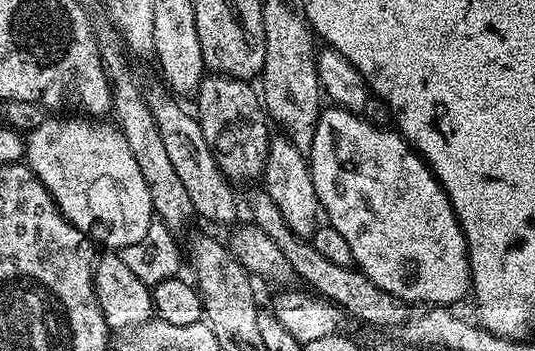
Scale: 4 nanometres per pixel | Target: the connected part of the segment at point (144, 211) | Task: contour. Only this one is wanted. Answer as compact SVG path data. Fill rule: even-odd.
M83 116L48 117L40 127L26 135L25 164L35 173L37 180L41 180L67 221L87 235L92 243L119 252L129 244L137 244L145 232L149 232L153 211L145 176L141 176L141 168L137 168L137 160L133 160L125 136L118 125L108 122L88 120Z

